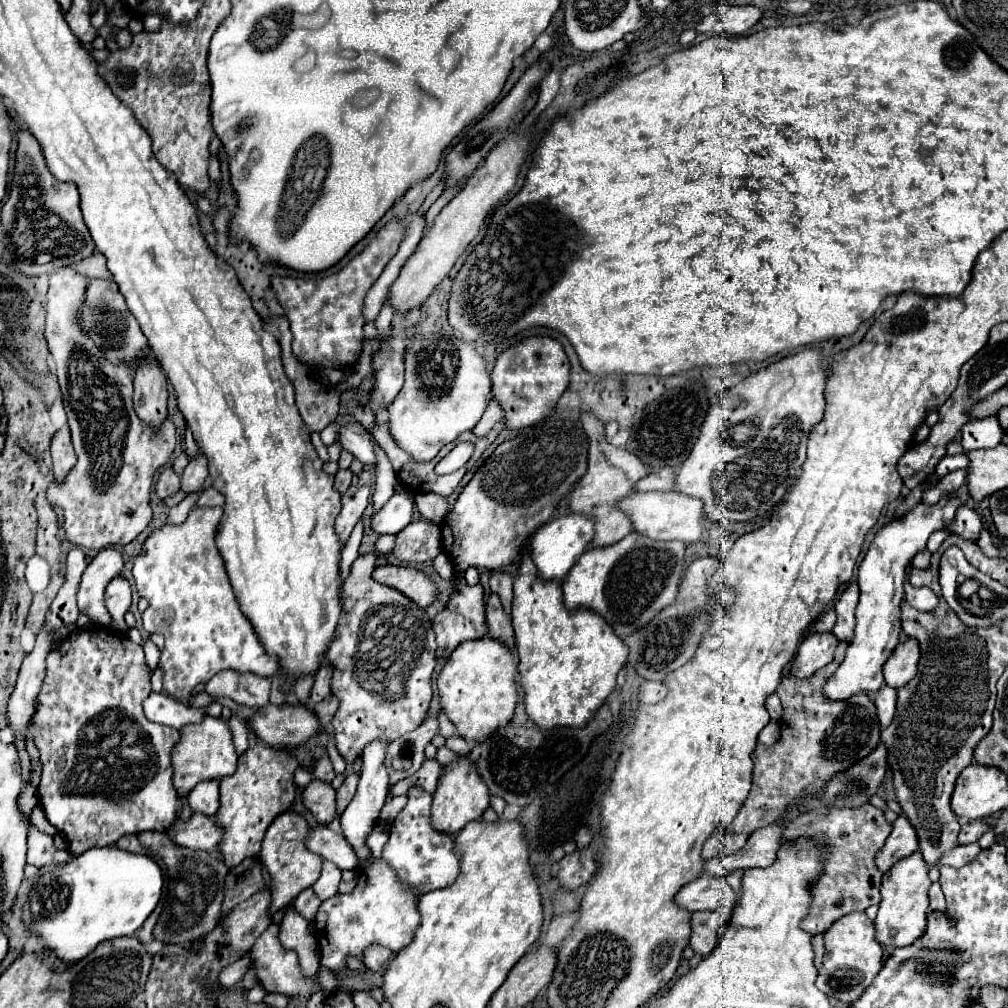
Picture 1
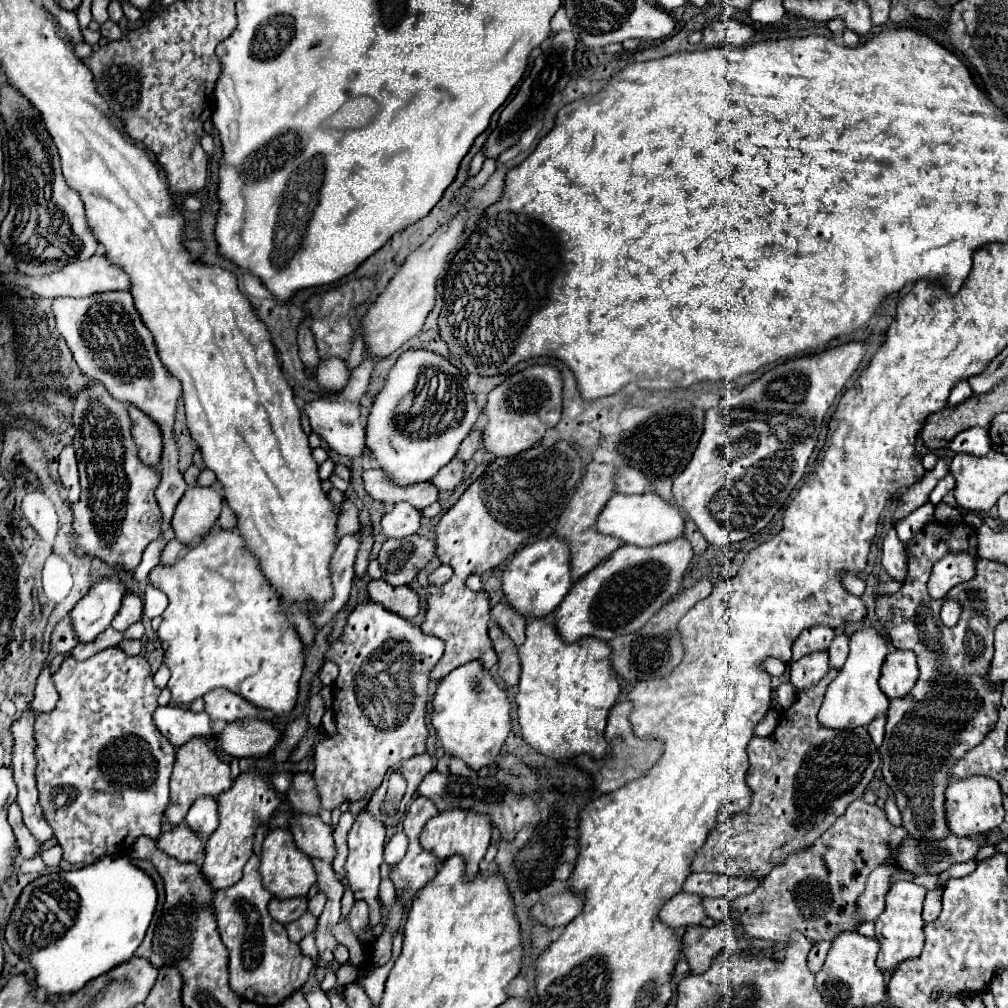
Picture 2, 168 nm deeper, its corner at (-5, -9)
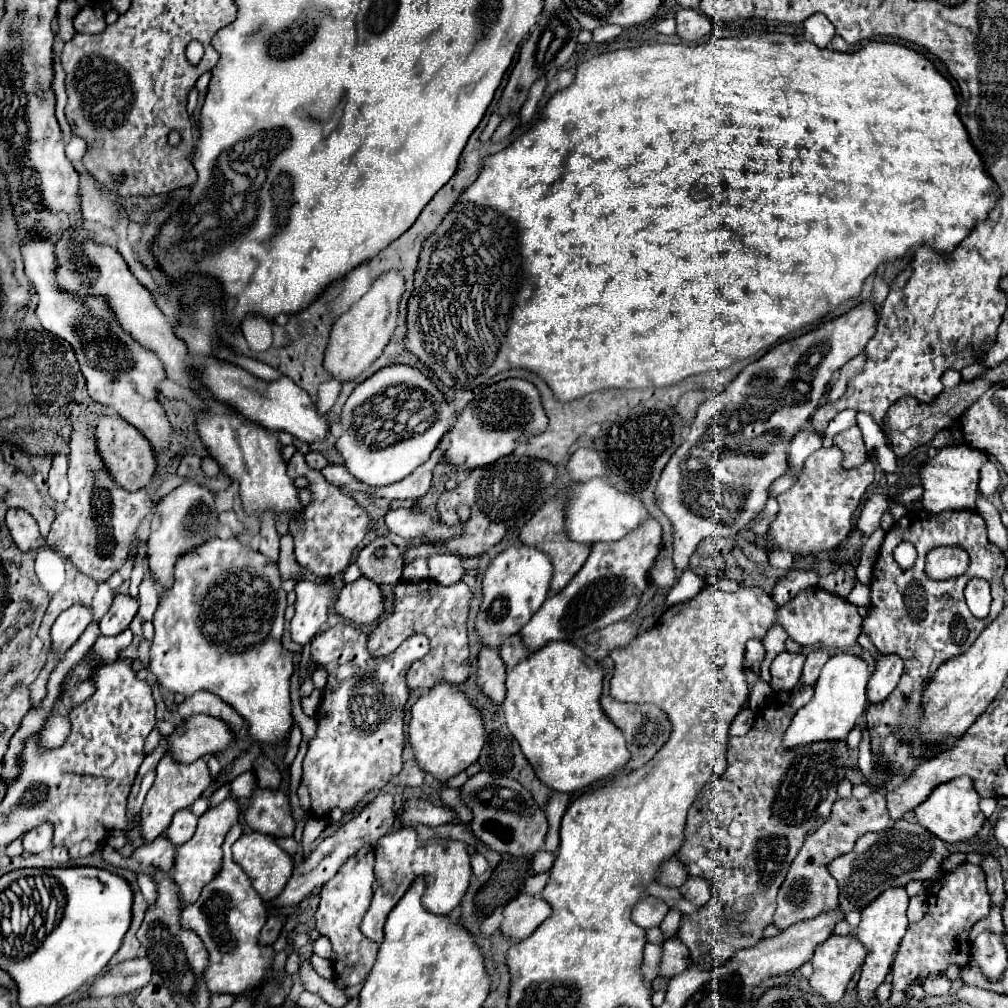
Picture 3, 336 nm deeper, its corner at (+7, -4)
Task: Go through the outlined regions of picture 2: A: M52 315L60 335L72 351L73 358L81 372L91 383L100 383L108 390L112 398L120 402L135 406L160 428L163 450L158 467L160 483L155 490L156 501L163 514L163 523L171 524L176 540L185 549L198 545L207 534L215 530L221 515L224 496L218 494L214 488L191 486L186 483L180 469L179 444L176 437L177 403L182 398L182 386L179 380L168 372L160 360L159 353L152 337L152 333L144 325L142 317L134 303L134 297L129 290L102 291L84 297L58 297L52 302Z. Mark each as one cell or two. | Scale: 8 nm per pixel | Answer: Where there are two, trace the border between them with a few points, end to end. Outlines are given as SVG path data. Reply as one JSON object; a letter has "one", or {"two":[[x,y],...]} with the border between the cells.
{"A":{"two":[[189,487],[175,505],[170,520],[171,523]]}}

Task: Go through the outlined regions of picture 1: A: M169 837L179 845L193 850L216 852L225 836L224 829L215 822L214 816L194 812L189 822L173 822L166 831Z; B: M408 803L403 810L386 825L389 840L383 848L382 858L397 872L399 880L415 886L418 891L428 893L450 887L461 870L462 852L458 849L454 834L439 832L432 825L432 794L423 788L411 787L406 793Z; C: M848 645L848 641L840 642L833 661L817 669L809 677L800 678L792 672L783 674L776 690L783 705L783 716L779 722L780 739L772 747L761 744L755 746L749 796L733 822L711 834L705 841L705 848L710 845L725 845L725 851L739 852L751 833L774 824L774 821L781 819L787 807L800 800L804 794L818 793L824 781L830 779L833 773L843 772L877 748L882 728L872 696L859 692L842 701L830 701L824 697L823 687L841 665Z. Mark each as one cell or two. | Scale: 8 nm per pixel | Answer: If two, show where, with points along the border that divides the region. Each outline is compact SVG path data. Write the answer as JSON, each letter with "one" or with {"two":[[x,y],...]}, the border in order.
{"A":"one","B":"one","C":"one"}

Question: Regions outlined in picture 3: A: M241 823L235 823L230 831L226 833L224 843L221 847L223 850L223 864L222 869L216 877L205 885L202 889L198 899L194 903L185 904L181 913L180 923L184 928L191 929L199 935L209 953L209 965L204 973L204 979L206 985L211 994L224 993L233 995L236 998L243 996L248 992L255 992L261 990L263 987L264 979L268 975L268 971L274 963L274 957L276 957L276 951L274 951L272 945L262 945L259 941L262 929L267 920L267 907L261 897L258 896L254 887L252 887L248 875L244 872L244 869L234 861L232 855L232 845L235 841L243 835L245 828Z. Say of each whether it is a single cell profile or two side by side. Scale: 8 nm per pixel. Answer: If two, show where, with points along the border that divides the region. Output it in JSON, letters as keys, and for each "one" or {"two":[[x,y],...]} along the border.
{"A":"one"}

